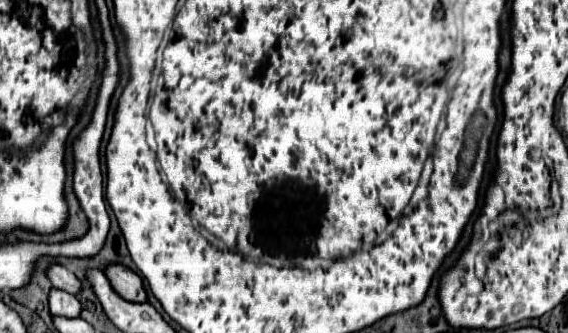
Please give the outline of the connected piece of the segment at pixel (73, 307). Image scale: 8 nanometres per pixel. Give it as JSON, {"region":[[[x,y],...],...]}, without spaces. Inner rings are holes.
{"region":[[[51,288],[49,290],[49,308],[51,308],[51,314],[57,314],[57,316],[79,316],[81,312],[81,304],[77,300],[77,296],[65,292],[65,290],[57,290],[57,288]]]}

